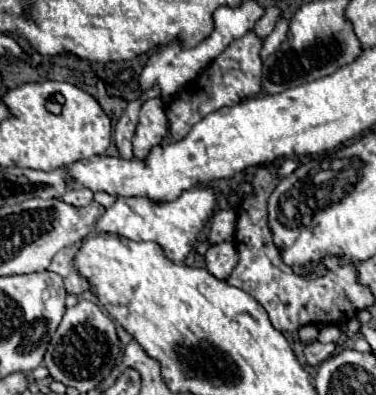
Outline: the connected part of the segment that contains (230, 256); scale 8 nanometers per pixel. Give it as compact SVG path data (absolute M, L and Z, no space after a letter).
M231 241L215 243L205 253L205 267L217 279L227 279L235 265L237 265L237 251Z

